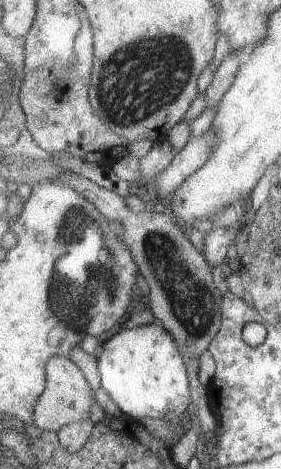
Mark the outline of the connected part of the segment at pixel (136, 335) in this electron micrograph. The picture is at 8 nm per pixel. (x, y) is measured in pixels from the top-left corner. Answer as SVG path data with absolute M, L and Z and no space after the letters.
M154 321L134 329L122 329L103 346L98 360L102 387L115 399L124 414L137 420L173 422L184 417L191 404L191 381L185 357L175 337Z

